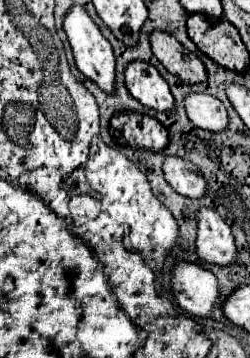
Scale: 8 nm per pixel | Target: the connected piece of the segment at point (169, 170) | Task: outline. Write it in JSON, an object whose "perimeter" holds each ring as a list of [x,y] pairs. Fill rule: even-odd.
{"perimeter":[[[166,155],[162,171],[164,171],[164,179],[168,181],[168,185],[184,197],[200,199],[208,189],[206,181],[202,179],[202,175],[194,169],[194,165],[188,159]]]}

